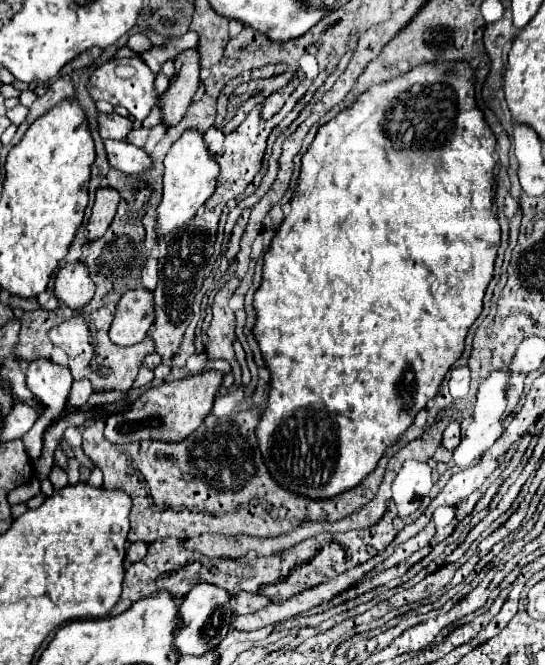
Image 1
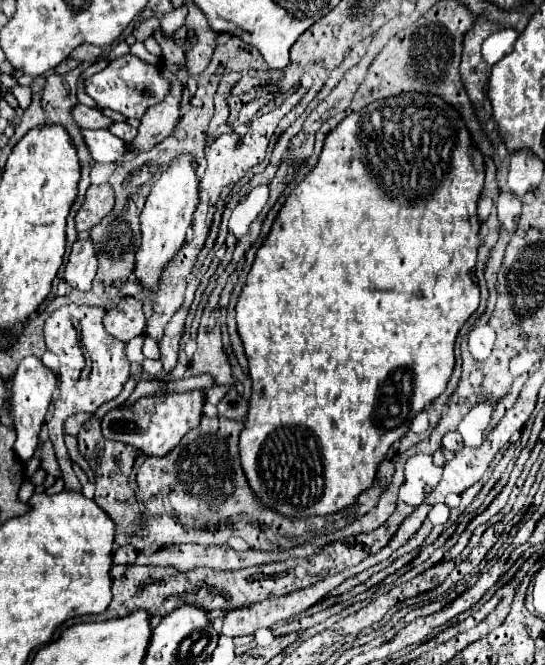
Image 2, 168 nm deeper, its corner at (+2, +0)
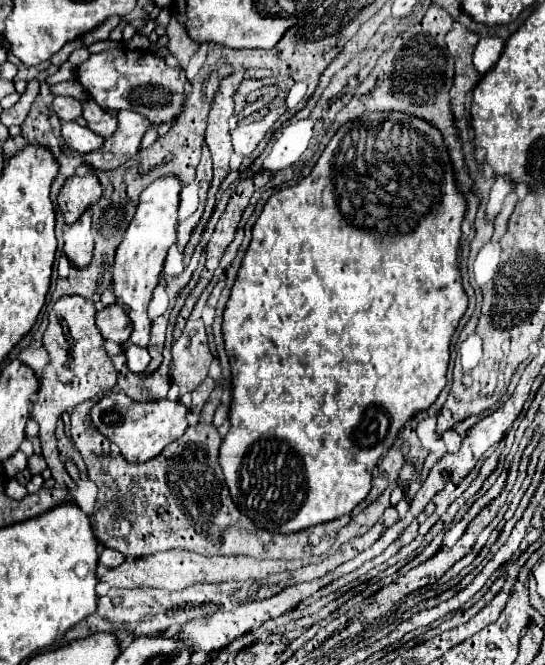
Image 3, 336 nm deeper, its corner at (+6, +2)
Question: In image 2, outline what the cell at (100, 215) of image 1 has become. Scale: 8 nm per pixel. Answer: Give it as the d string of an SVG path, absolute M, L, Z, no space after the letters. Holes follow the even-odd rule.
M108 183L92 185L86 191L84 203L76 213L76 231L84 233L98 225L114 207L114 191Z

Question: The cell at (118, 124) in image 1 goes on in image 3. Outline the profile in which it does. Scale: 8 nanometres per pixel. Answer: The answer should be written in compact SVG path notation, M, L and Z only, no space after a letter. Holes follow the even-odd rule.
M58 95L52 103L56 115L62 119L62 121L76 121L78 117L82 117L82 103L74 97L62 97Z

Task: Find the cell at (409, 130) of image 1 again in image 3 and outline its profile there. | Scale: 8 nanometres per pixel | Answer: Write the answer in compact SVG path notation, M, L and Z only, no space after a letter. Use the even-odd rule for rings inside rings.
M376 111L376 113L364 113L356 119L350 119L346 125L342 125L336 131L332 141L326 145L326 149L320 155L318 163L314 165L312 173L304 181L300 181L296 187L276 191L268 199L268 203L264 205L264 211L260 213L260 217L252 229L252 243L246 251L246 257L244 257L242 267L238 271L238 277L234 281L230 299L228 299L226 309L224 309L224 323L222 323L226 353L230 355L230 361L232 361L232 385L234 387L232 387L232 405L230 405L230 431L220 445L220 463L222 463L222 471L226 475L226 485L230 487L230 495L234 499L234 503L238 503L238 509L244 515L248 515L258 527L270 529L274 533L294 533L294 531L300 531L300 529L306 529L306 527L312 527L318 523L326 523L326 521L332 521L332 519L338 519L346 513L350 513L360 501L366 499L366 495L370 491L372 469L376 467L382 453L390 449L390 445L398 437L404 423L410 421L416 415L416 411L426 411L436 401L440 391L444 389L446 369L448 369L448 361L450 361L450 339L458 327L460 317L464 315L464 311L468 307L468 295L462 287L462 277L460 277L460 269L458 269L458 251L460 251L460 235L462 235L460 225L464 221L464 213L466 213L466 199L464 199L464 195L462 195L462 191L454 179L454 167L452 167L452 161L448 155L448 147L444 143L444 135L434 125L430 125L428 121L422 121L420 117L404 113L404 111ZM346 151L348 151L348 155L350 155L350 151L354 153L354 163L358 169L358 175L354 175L356 177L354 181L346 181Z

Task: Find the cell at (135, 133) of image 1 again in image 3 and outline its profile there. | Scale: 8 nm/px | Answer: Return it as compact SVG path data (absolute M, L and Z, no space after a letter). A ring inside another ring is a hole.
M92 99L84 101L84 119L88 121L88 129L92 129L94 133L102 135L104 139L114 135L116 129L118 129L116 117L110 115L108 111L100 109Z

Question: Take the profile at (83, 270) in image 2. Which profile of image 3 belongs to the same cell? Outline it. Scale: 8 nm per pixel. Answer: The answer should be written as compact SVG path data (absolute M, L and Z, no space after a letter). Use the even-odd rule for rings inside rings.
M90 211L78 219L78 223L64 229L64 253L76 269L86 269L92 259L94 239L90 233Z

